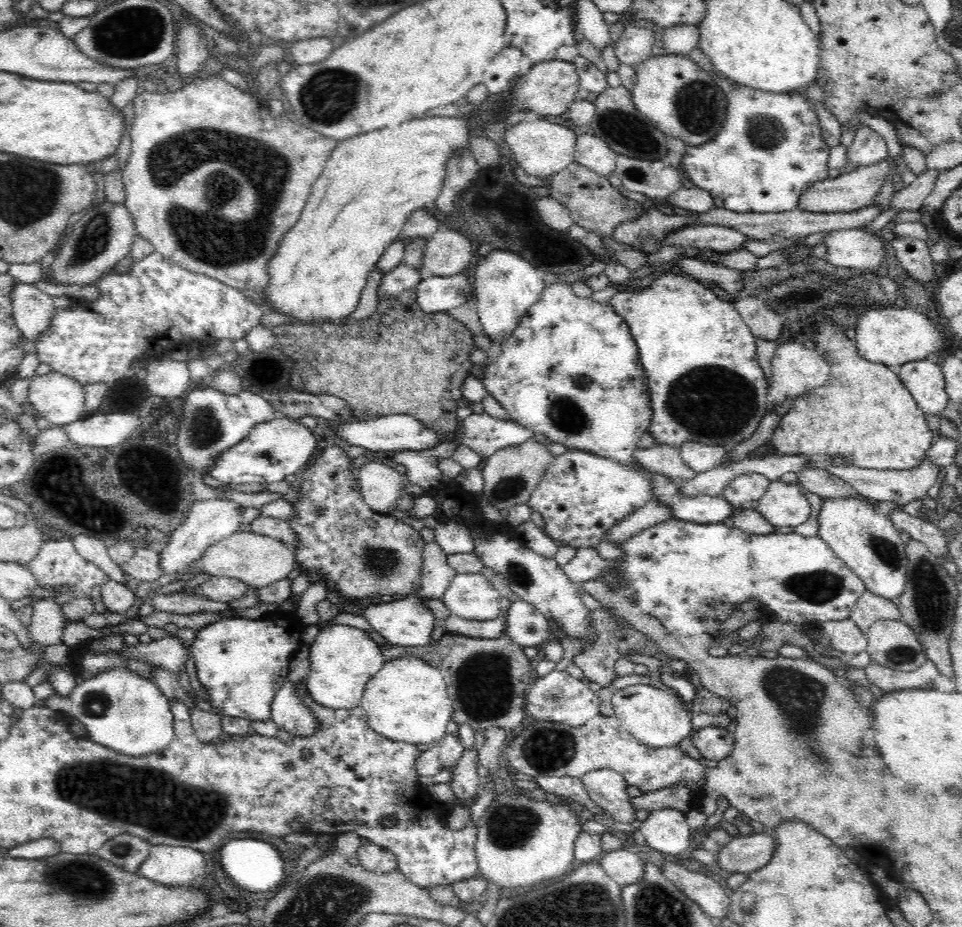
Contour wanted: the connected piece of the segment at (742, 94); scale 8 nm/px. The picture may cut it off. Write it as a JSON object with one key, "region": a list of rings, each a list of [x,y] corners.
{"region":[[[726,84],[727,94],[727,111],[724,124],[720,129],[720,132],[708,142],[701,144],[700,146],[685,146],[685,154],[682,158],[682,170],[686,172],[686,176],[694,183],[694,186],[702,188],[710,192],[711,197],[714,199],[714,204],[718,208],[727,208],[734,212],[788,212],[788,210],[798,209],[798,200],[802,196],[802,192],[814,184],[814,182],[822,182],[822,180],[828,178],[829,171],[828,160],[830,146],[826,144],[822,139],[822,131],[820,131],[820,125],[818,117],[816,115],[815,104],[816,101],[811,103],[806,98],[805,93],[794,92],[782,92],[782,94],[774,94],[773,92],[762,92],[761,90],[754,90],[748,88],[742,84]]]}

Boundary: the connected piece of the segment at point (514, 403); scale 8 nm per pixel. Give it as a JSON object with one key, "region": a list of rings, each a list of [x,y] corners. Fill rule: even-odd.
{"region":[[[554,283],[546,285],[542,298],[526,310],[522,316],[518,328],[515,328],[514,334],[501,344],[501,354],[494,360],[488,360],[476,368],[476,373],[483,378],[486,391],[494,396],[495,400],[508,412],[508,417],[518,422],[525,428],[530,428],[532,432],[544,434],[552,443],[559,443],[566,446],[569,450],[587,451],[596,456],[606,457],[617,460],[620,464],[629,464],[629,466],[641,466],[634,458],[634,450],[637,449],[640,438],[648,433],[648,428],[652,422],[652,407],[650,407],[650,393],[648,393],[648,382],[646,372],[640,363],[640,356],[636,341],[633,339],[631,330],[627,322],[618,316],[614,307],[609,303],[603,303],[588,298],[578,298],[574,294],[572,287],[568,283]]]}

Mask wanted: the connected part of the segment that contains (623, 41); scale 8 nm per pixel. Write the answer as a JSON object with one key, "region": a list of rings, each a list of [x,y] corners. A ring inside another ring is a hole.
{"region":[[[634,28],[623,34],[614,44],[615,55],[621,64],[635,67],[652,56],[654,32],[652,29]]]}

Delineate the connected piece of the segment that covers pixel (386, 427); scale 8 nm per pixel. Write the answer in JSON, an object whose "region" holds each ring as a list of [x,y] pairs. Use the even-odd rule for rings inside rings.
{"region":[[[392,414],[362,420],[362,422],[343,422],[335,427],[340,439],[346,441],[346,446],[362,447],[375,452],[380,450],[424,450],[432,449],[441,444],[440,435],[434,429],[426,428],[413,416],[406,414]]]}

